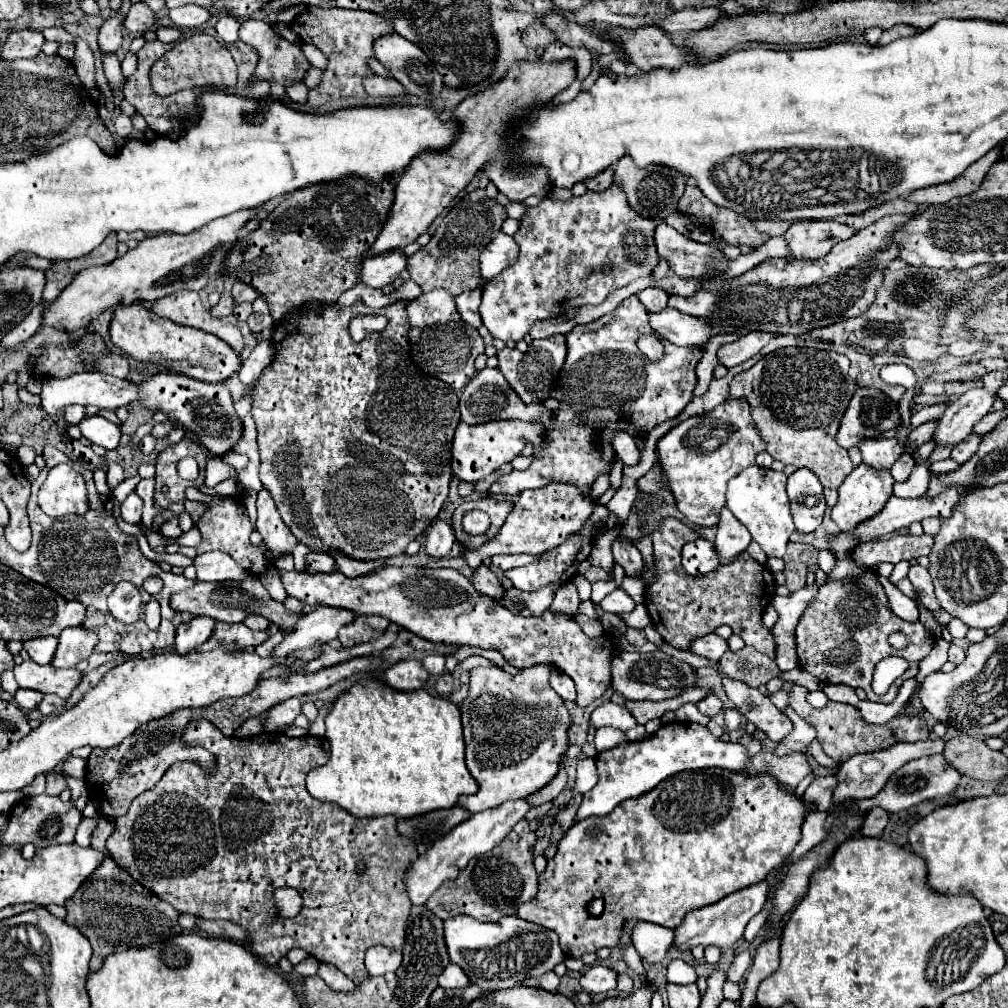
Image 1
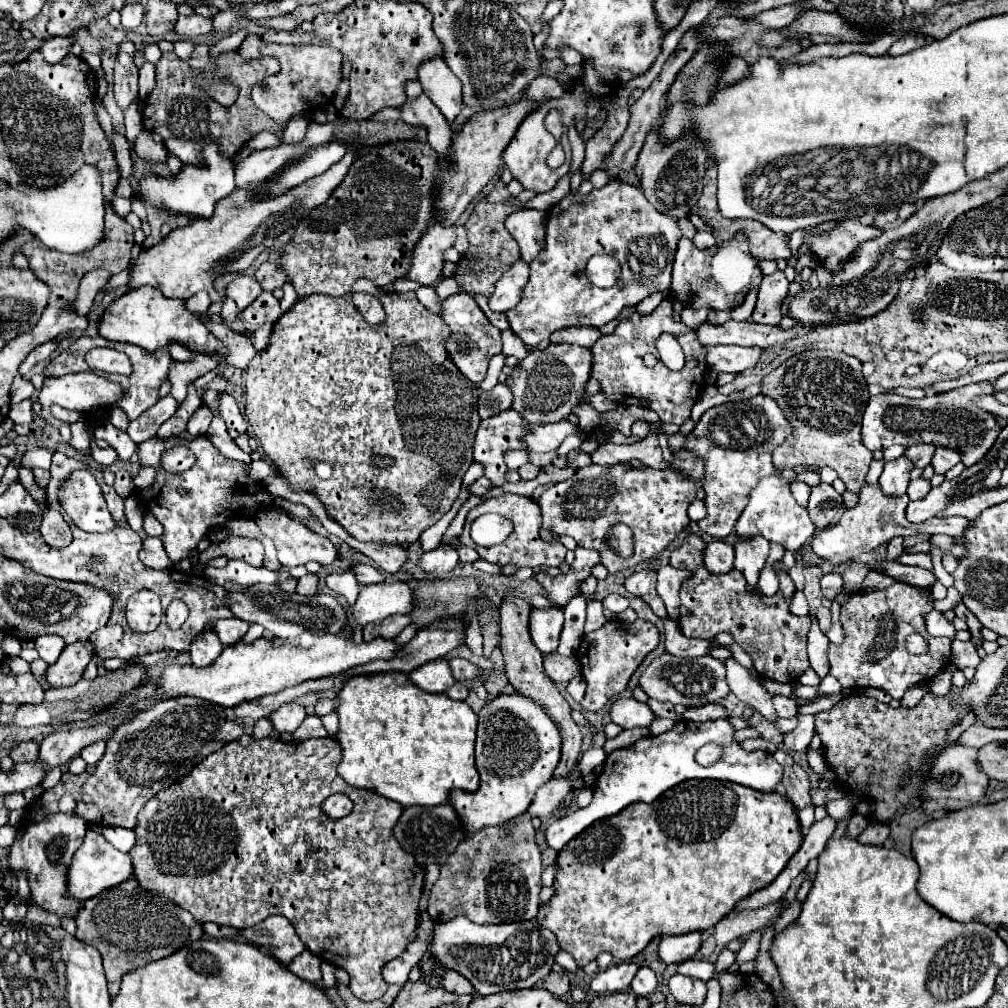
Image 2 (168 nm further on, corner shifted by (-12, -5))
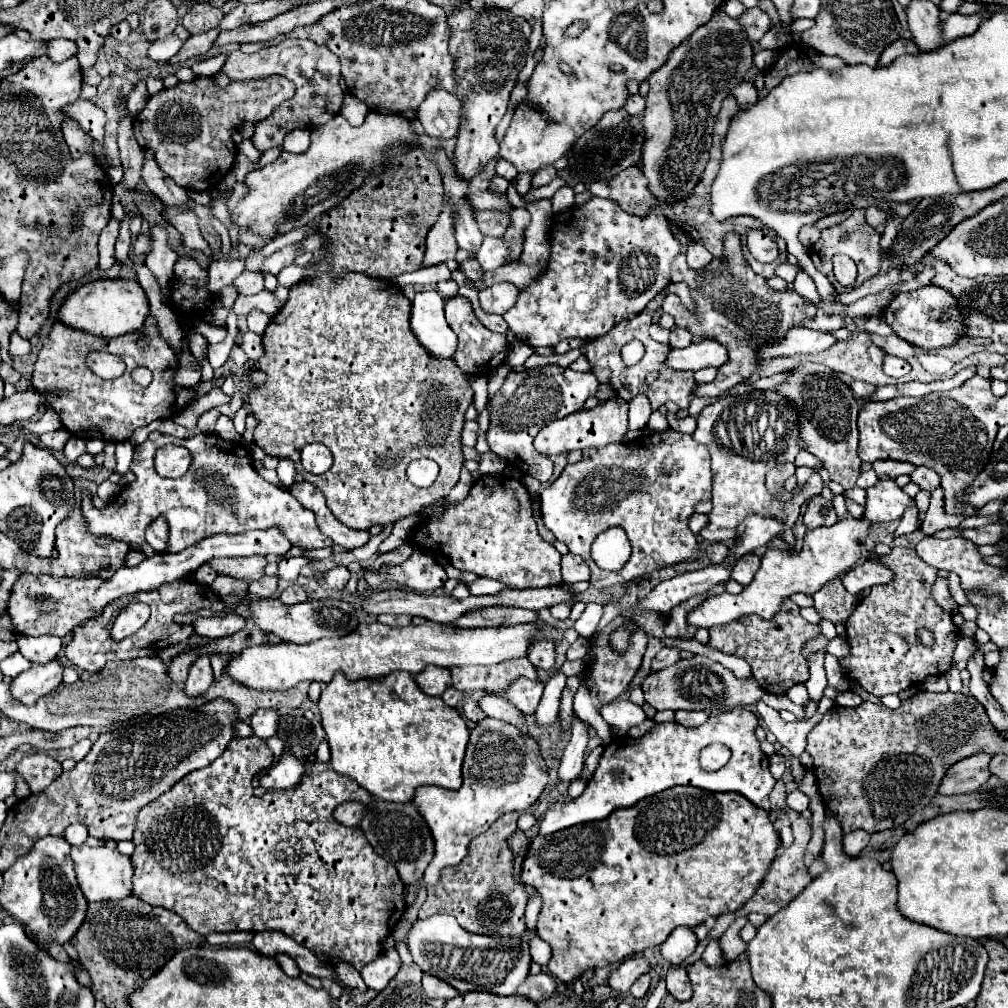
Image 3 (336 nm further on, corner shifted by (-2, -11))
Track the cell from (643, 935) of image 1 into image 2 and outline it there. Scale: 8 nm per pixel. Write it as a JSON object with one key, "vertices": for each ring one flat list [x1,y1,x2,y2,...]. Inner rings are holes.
{"vertices":[[690,932,682,936,660,936,658,944,658,956,664,964,672,962,684,962,696,956,698,948,702,944,700,932]]}

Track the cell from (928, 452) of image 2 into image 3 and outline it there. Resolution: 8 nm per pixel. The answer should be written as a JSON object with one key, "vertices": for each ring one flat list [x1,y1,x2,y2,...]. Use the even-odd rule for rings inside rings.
{"vertices":[[880,460,876,464,872,464,878,480,886,480,886,478,896,478,900,474,912,474,914,466,912,464,904,464,904,462,896,462,896,460]]}

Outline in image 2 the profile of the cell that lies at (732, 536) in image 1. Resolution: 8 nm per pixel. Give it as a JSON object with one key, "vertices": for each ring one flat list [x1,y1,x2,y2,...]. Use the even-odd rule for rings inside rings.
{"vertices":[[736,536,736,562,734,568,740,570,748,582,750,588,756,586,758,582,758,574,766,564,768,552,770,552,770,544,766,542,766,538,742,538]]}

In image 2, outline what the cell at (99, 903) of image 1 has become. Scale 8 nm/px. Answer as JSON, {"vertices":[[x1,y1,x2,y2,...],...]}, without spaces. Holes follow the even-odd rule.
{"vertices":[[128,878,128,882,80,902,76,924,76,938,98,948,102,954,110,996,118,994,122,974,136,970,150,960,170,956,204,936,202,924,196,922,190,912,182,910,164,896,152,896,150,892,144,892,136,878]]}

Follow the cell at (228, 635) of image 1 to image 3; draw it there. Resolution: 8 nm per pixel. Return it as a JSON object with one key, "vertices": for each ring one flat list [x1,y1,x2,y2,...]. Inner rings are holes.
{"vertices":[[224,614,224,616,210,616,210,618,196,618,192,622,192,628,200,636,210,636,214,638,226,638,232,636,234,632,242,630,246,620,238,614]]}

